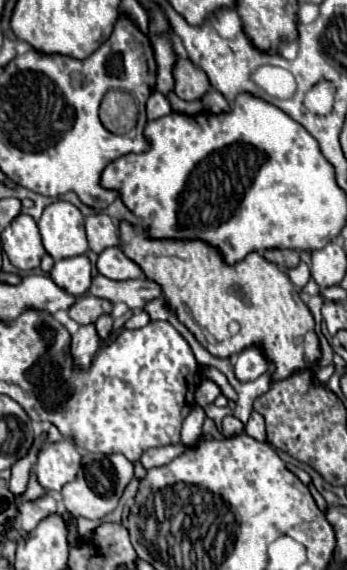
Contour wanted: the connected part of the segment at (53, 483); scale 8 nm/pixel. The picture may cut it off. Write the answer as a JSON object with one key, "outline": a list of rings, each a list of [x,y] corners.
{"outline":[[[64,439],[60,443],[46,443],[42,447],[34,473],[42,489],[54,493],[76,477],[78,465],[80,465],[80,453],[76,451],[74,441]]]}

